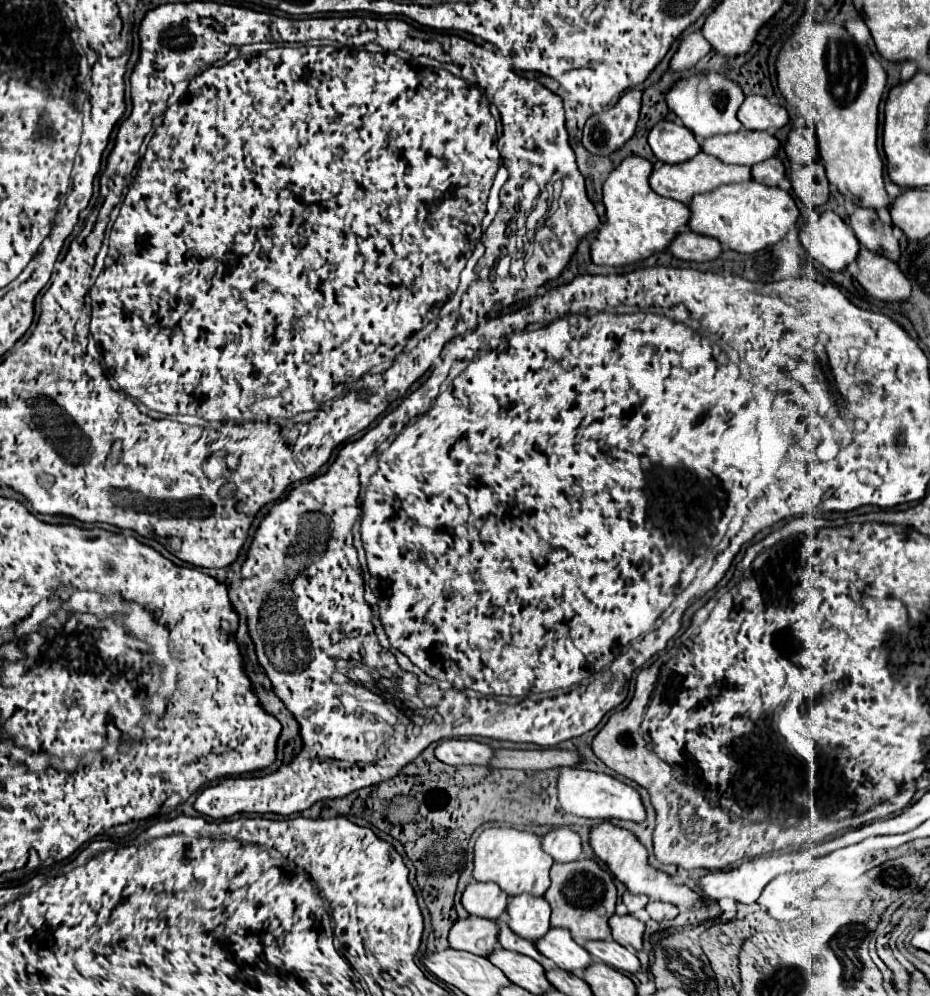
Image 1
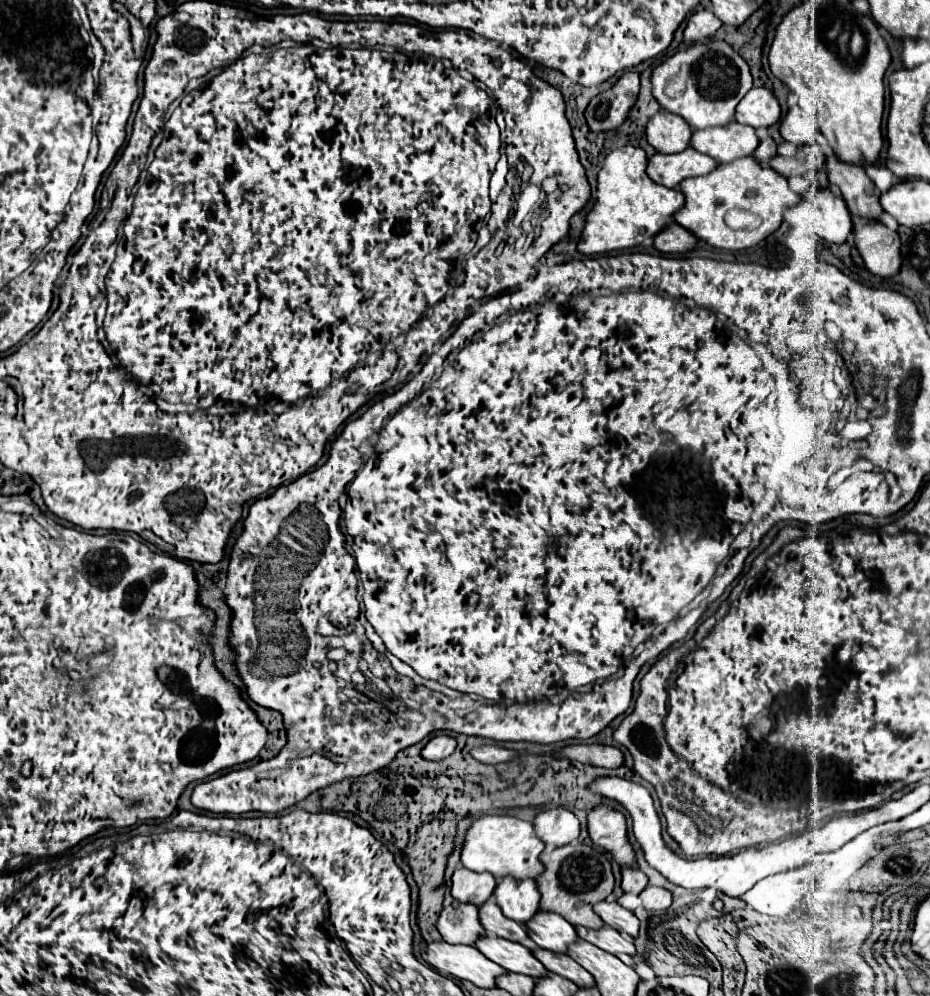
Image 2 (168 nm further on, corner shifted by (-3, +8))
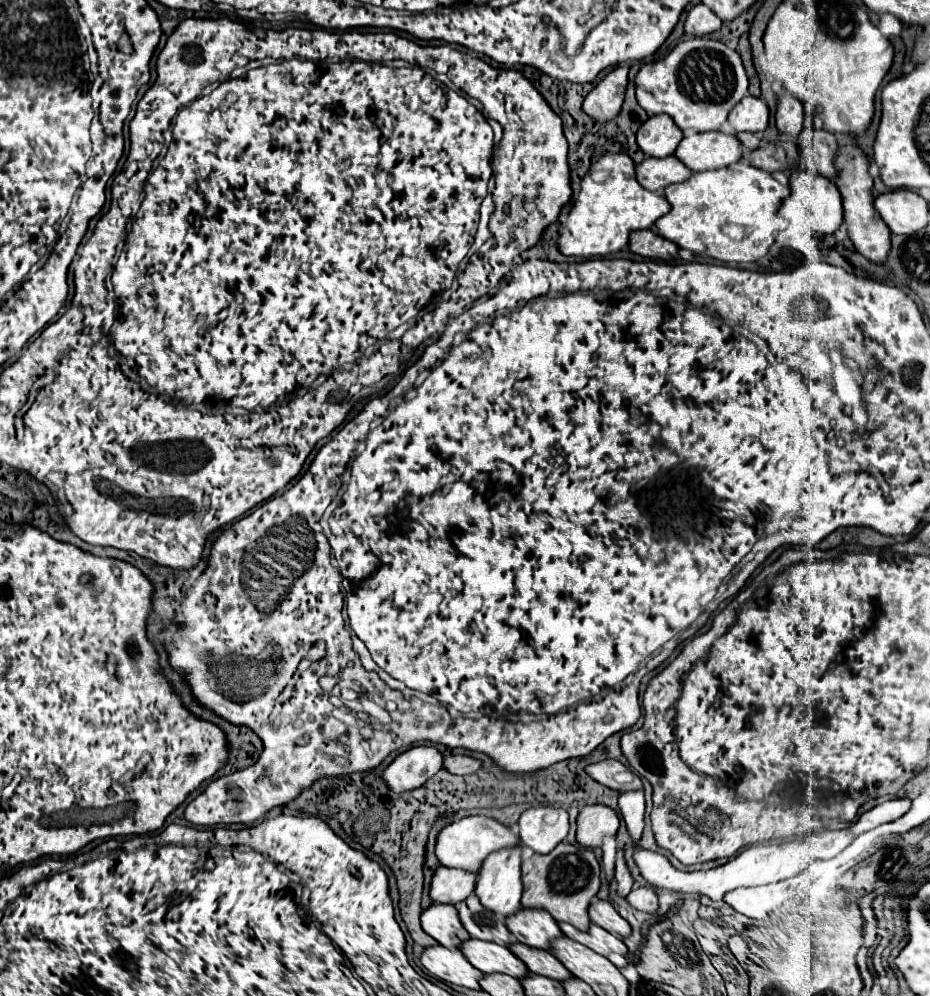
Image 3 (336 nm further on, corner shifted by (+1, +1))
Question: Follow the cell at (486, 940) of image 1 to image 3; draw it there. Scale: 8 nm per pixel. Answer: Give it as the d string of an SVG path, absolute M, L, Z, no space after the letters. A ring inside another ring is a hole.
M434 903L430 909L422 911L422 929L448 949L460 947L466 939L470 939L464 925L460 925L460 915L454 905Z

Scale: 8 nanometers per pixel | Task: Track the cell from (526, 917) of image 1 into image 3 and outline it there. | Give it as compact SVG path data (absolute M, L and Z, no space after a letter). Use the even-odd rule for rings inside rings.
M520 847L490 853L476 881L474 893L478 895L480 903L498 915L510 917L522 909L522 891Z

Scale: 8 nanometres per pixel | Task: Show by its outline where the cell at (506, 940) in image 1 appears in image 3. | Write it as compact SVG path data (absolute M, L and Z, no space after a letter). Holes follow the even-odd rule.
M470 895L466 901L462 901L458 907L458 913L470 937L482 939L482 941L494 941L506 947L512 945L512 933L508 931L504 919L484 909L476 895Z

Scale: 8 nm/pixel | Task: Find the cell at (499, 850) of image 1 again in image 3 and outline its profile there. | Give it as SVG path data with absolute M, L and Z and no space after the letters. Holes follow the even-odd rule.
M466 817L466 819L460 819L460 821L448 825L438 835L436 857L444 867L464 869L468 873L478 873L480 865L484 863L484 857L488 857L488 853L494 853L496 849L518 847L518 845L522 845L520 837L510 827L498 823L496 819L490 819L490 817Z

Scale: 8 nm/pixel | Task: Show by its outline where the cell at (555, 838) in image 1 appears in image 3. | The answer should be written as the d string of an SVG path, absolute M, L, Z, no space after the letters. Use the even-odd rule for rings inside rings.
M532 807L522 813L520 839L524 845L532 847L536 853L550 853L558 843L562 843L570 831L568 813L562 807Z

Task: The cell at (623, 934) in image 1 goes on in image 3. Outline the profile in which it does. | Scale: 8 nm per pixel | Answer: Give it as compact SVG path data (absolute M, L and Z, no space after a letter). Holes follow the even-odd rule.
M594 899L590 905L590 919L600 925L602 929L618 935L618 937L628 937L632 933L632 927L626 919L622 919L618 915L618 911L612 907L612 903L602 901L602 899Z

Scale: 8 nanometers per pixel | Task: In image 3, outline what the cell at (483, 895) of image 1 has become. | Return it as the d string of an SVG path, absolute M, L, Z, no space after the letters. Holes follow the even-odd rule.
M436 869L430 885L430 897L434 903L458 905L476 889L476 875L466 873L462 869Z

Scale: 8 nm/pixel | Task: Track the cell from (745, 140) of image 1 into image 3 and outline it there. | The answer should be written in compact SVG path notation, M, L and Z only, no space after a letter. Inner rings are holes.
M708 131L708 133L694 133L680 141L674 153L688 169L708 171L718 167L728 167L742 157L740 139L730 133L722 131Z

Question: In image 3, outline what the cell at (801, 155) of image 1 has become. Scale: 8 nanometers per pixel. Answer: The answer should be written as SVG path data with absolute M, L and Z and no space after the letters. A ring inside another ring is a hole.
M792 95L778 97L778 111L776 111L778 133L798 139L804 129L804 121L806 121L804 105L796 97L792 97Z

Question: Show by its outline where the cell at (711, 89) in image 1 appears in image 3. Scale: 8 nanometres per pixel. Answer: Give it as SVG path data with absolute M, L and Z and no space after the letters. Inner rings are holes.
M696 37L678 43L662 61L646 63L636 77L636 99L648 115L666 113L686 131L716 131L732 107L748 93L748 77L740 55L720 41Z

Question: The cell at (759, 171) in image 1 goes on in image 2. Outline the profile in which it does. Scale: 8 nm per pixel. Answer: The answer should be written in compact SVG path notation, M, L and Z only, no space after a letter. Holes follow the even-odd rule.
M758 128L756 134L760 138L760 146L756 148L756 156L760 160L770 160L772 156L776 156L776 142L770 138L768 130L766 128Z

